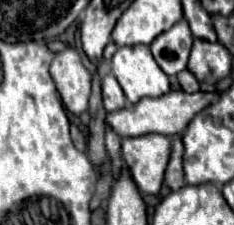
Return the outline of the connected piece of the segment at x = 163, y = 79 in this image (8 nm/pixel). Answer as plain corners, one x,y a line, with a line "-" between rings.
123,46
123,48
119,48
111,58
111,70
113,70
119,86
123,88
123,92
131,104
139,102
145,96
157,98
157,96
169,92
169,78
157,66
157,62
147,46

